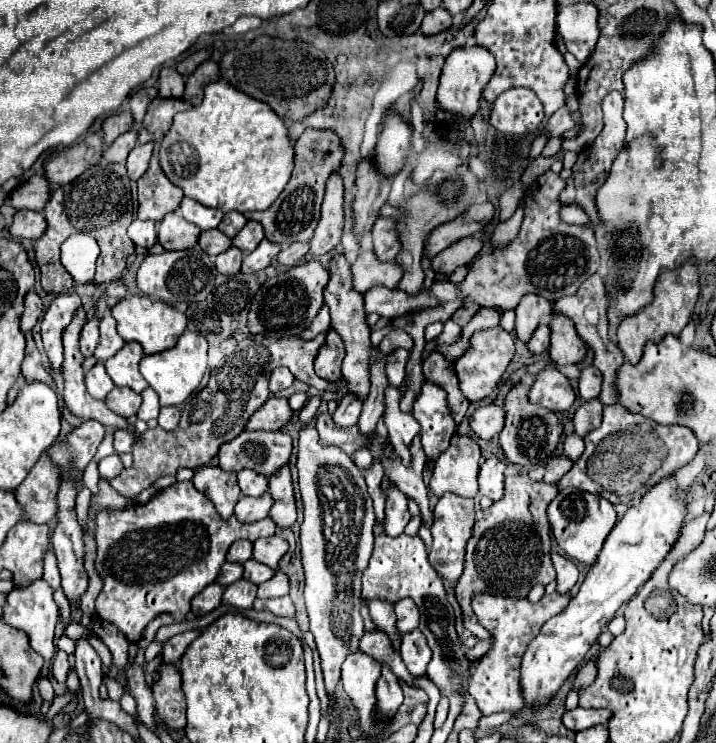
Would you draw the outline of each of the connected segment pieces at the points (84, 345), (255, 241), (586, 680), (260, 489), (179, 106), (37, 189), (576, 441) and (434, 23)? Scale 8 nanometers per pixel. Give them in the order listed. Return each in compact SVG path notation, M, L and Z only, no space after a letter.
M92 318L92 320L88 320L86 322L86 326L82 328L82 334L80 334L80 350L82 350L82 354L88 358L88 356L92 356L94 354L94 350L96 350L96 346L98 346L98 320L96 318Z
M250 220L250 222L240 230L240 234L232 240L232 244L238 246L244 254L248 254L248 252L252 252L252 250L260 244L262 238L264 238L264 228L260 226L260 222Z
M594 660L586 662L586 664L580 668L580 672L578 672L578 676L576 676L576 682L574 682L574 690L578 690L582 684L590 684L590 682L594 680L594 676L596 676L596 666L594 666L592 662L594 662Z
M240 470L238 472L238 486L244 496L260 496L268 490L268 478L254 470Z
M156 98L152 102L152 106L148 108L148 114L138 130L138 142L140 144L146 144L146 142L162 142L162 138L168 134L170 126L172 126L172 120L178 112L184 112L184 110L190 110L192 106L186 104L184 100L166 100L166 98Z
M32 176L26 184L16 188L8 196L8 204L16 210L44 210L46 202L50 200L50 182L44 176Z
M576 432L564 436L564 454L566 454L572 462L582 454L582 450L584 450L584 442L582 442L582 438L580 438Z
M436 8L424 16L420 30L422 30L422 34L430 36L430 34L438 34L438 32L444 32L450 28L452 28L452 16L448 14L448 10Z

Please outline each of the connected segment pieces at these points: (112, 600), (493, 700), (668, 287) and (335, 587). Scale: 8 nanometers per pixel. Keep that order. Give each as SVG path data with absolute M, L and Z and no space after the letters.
M188 480L174 482L166 490L160 490L146 506L134 504L126 510L100 512L96 516L96 570L104 580L104 588L96 598L96 614L98 618L112 622L120 632L126 634L130 642L138 642L146 624L162 612L172 614L176 622L184 622L186 614L190 612L192 596L214 582L220 566L226 560L228 546L240 538L256 540L264 536L274 536L274 532L276 522L270 516L256 522L240 522L236 516L230 516L228 520L220 518L210 498L198 492Z
M476 594L472 600L474 614L478 616L480 624L494 636L494 646L488 654L484 654L472 672L472 686L468 688L470 696L476 700L480 712L484 716L494 712L514 712L524 708L524 700L520 698L518 680L520 680L520 660L528 646L528 642L540 632L542 624L560 614L570 602L568 594L544 594L540 602L532 604L528 600L518 598L502 598L490 594Z
M686 260L684 266L680 266L678 270L662 270L656 284L654 284L654 298L652 302L648 302L642 310L638 310L636 314L624 316L618 324L618 346L624 352L626 362L636 364L642 356L642 348L648 340L658 342L664 334L674 334L678 336L680 330L688 324L692 308L698 300L698 264L692 260Z
M312 426L300 430L296 466L304 502L304 524L300 528L302 564L306 574L304 596L310 616L310 632L316 638L322 660L326 694L334 696L340 682L340 666L348 654L360 650L358 642L364 634L360 616L360 586L362 572L368 566L368 558L374 546L372 526L376 518L362 470L344 450L322 446L318 442L318 432Z

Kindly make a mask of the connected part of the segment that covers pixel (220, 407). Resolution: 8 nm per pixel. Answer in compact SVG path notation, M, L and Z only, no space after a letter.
M326 334L316 336L314 340L298 340L298 336L282 338L276 342L268 340L254 340L244 338L236 344L234 352L228 354L218 368L210 372L208 384L200 388L196 394L190 396L190 402L186 402L182 420L176 430L166 432L160 426L154 430L146 430L140 434L140 438L134 444L134 464L130 468L124 468L116 478L108 480L108 484L122 496L134 498L144 488L152 486L158 478L176 474L178 468L200 468L206 466L216 454L218 448L236 438L252 412L256 412L270 396L268 392L268 376L274 368L286 366L290 370L296 370L296 380L324 392L340 392L340 386L334 382L328 382L314 372L314 358L324 344Z

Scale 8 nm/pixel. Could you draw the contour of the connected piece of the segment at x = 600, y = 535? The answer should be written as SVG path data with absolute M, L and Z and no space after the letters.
M564 488L556 494L556 498L548 506L548 522L552 526L552 534L558 546L572 560L580 560L590 566L596 560L606 536L616 524L616 510L608 500L604 500L598 494L594 496L594 494L584 494L572 488Z

